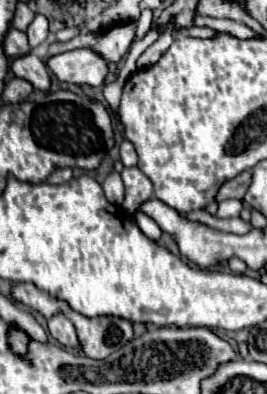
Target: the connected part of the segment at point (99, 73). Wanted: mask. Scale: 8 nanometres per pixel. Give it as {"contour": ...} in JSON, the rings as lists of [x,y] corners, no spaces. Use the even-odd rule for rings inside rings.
{"contour":[[[87,49],[53,55],[45,65],[55,75],[55,79],[75,85],[99,87],[103,85],[103,79],[107,75],[107,61],[95,51]]]}

